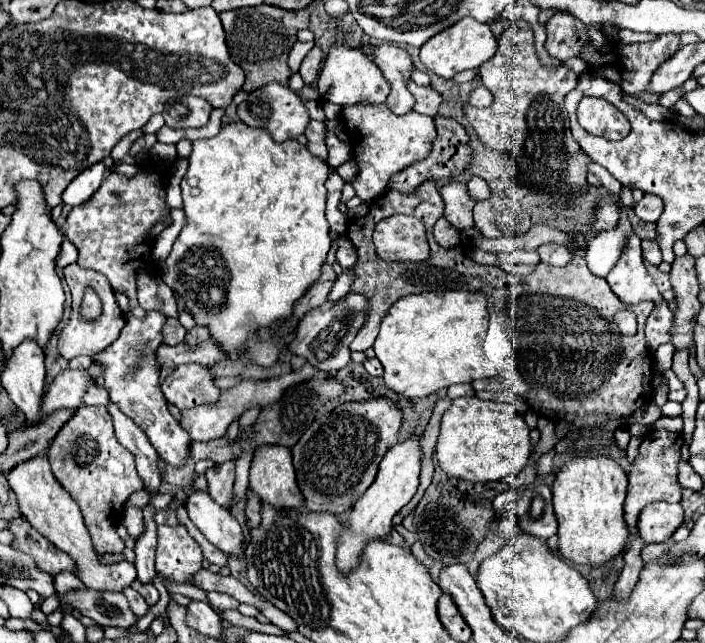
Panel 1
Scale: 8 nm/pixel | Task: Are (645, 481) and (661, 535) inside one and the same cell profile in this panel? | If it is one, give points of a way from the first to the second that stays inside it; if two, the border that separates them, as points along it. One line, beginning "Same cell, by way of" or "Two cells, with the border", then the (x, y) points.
Two cells, with the border (639, 537), (638, 518), (640, 517), (640, 512), (642, 512), (642, 510), (646, 506), (652, 505), (654, 502), (659, 501), (681, 503)

